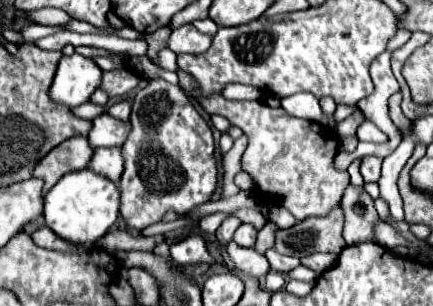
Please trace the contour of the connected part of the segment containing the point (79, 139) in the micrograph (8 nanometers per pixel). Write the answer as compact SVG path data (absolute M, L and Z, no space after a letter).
M74 136L74 138L66 140L66 142L62 142L60 146L56 146L54 150L50 150L50 154L46 154L46 158L42 158L42 162L38 162L38 168L34 168L34 174L32 174L34 178L44 180L42 196L64 174L86 168L92 154L94 154L94 150L90 148L90 144L88 144L88 140L84 136Z

